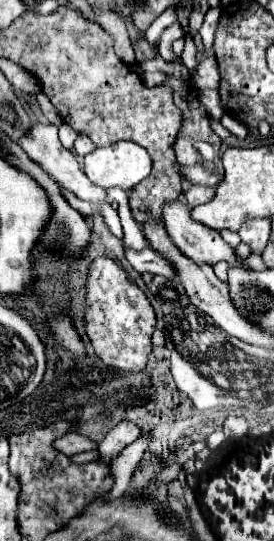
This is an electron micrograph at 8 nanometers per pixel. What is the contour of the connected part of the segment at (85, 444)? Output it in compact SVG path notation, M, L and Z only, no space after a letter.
M69 433L69 435L63 435L59 441L55 441L55 447L61 449L61 453L65 453L65 455L77 455L83 451L99 449L99 443L95 443L93 439L89 439L85 435Z

